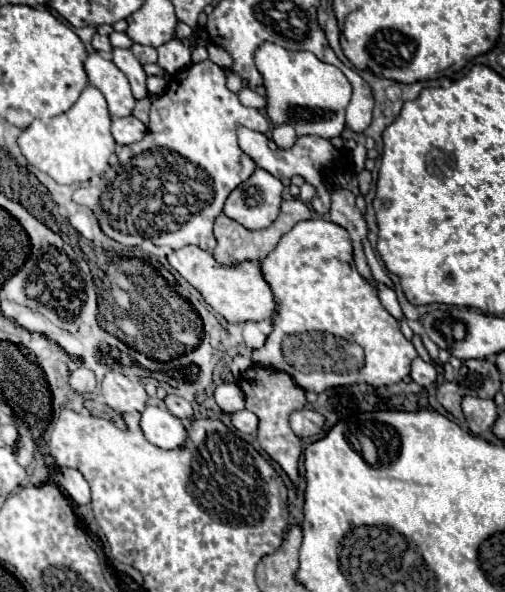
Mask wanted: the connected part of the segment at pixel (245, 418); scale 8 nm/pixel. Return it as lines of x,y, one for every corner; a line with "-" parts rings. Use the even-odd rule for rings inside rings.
239,410
231,414
231,422
237,430
245,432
245,434
255,434
257,432
257,416
249,410

